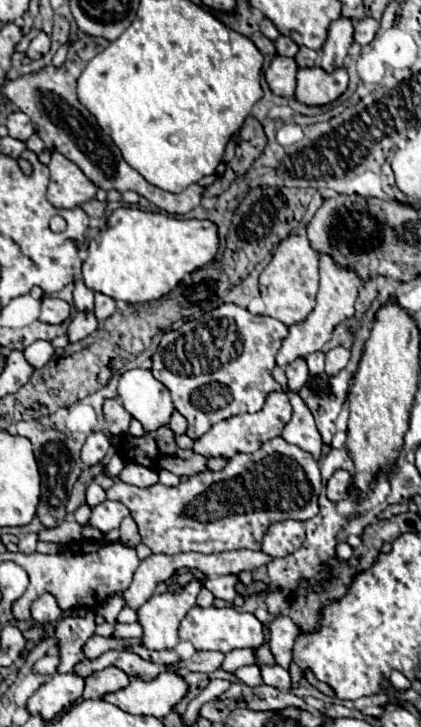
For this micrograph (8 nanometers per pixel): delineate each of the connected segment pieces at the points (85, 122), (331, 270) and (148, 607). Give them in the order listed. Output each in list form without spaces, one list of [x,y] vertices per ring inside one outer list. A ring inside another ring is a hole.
[[[83,36],[79,38],[67,52],[67,60],[61,68],[53,68],[53,66],[45,66],[43,70],[17,78],[17,80],[5,80],[3,86],[3,94],[15,102],[15,106],[25,112],[33,126],[35,132],[39,134],[39,138],[45,142],[45,146],[49,150],[61,152],[65,158],[69,158],[71,162],[75,162],[83,174],[93,180],[99,188],[103,190],[133,190],[139,196],[145,196],[149,202],[153,202],[155,206],[159,206],[161,210],[167,210],[169,214],[187,214],[191,212],[199,200],[201,200],[201,192],[203,188],[199,184],[191,184],[183,194],[171,194],[165,192],[157,186],[151,186],[149,182],[143,180],[141,174],[137,174],[123,158],[119,148],[113,144],[113,140],[107,136],[107,148],[105,148],[105,132],[99,130],[95,118],[89,114],[89,110],[85,106],[79,104],[77,94],[75,94],[75,82],[79,78],[79,74],[83,72],[85,64],[99,54],[103,48],[107,48],[107,40],[105,38],[95,38],[95,36]]]
[[[319,256],[319,270],[321,270],[321,288],[317,294],[317,306],[313,308],[313,312],[309,314],[309,318],[301,324],[289,326],[289,336],[283,340],[281,350],[277,352],[277,366],[287,366],[291,364],[291,360],[297,358],[307,358],[313,352],[319,352],[329,340],[331,334],[335,330],[335,326],[341,320],[347,320],[353,316],[353,302],[357,298],[357,290],[359,290],[359,276],[355,272],[343,270],[339,266],[335,266],[331,256]]]
[[[191,580],[179,592],[165,592],[151,596],[139,610],[139,624],[143,630],[143,642],[149,650],[171,650],[179,642],[179,622],[195,606],[195,598],[201,590],[199,580]]]

